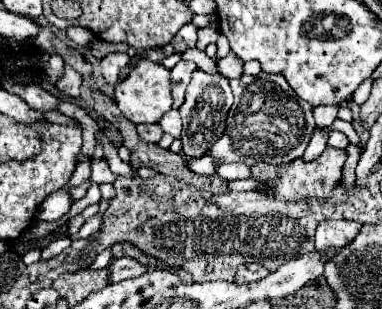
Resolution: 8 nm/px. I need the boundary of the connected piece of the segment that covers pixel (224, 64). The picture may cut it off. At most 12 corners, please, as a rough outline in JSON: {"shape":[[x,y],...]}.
{"shape":[[229,52],[217,60],[217,68],[227,78],[243,74],[243,60]]}

